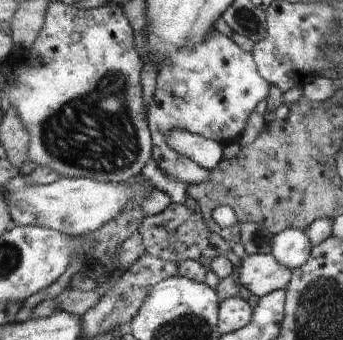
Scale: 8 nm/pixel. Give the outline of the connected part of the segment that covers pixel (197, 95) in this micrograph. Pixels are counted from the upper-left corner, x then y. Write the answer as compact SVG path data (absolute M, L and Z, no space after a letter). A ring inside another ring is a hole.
M219 31L202 37L202 40L194 41L190 49L182 49L181 52L174 53L166 63L158 63L156 91L149 107L149 129L152 131L154 142L152 159L156 161L166 178L187 184L208 181L210 173L207 169L200 167L190 157L180 155L168 147L166 133L172 129L182 129L182 131L218 141L222 145L226 141L234 142L234 139L244 131L250 111L258 105L260 99L268 95L268 89L270 89L265 78L258 75L256 64L253 54L246 53L233 38L222 35Z

